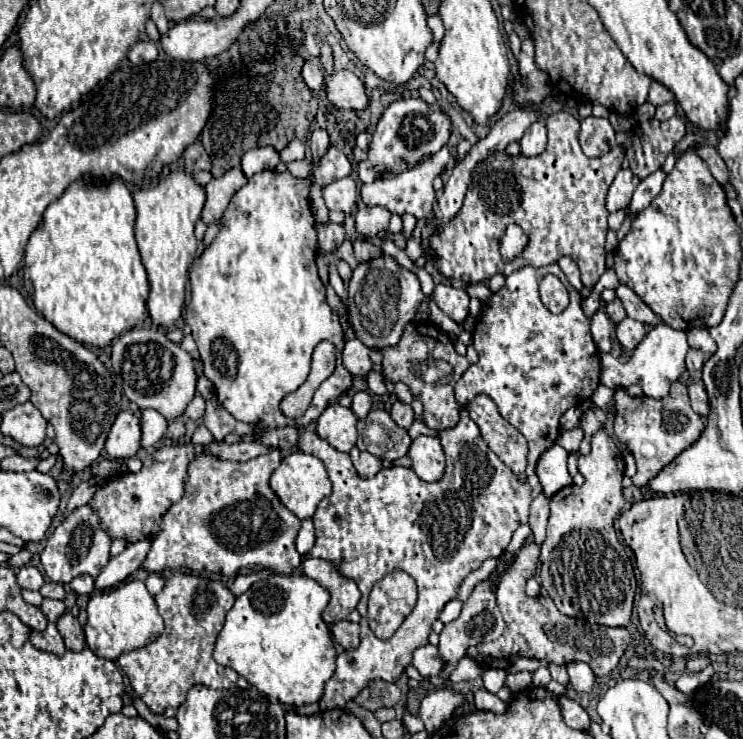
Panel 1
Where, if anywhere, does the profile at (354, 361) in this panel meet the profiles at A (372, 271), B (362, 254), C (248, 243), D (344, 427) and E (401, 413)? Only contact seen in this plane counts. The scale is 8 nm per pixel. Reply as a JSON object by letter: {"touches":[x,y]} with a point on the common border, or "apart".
{"A":{"touches":[361,341]},"B":"apart","C":{"touches":[343,363]},"D":"apart","E":"apart"}

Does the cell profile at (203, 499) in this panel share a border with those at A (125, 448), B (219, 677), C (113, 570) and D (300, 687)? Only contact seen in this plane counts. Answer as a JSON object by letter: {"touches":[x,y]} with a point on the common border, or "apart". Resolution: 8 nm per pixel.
{"A":"apart","B":{"touches":[189,572]},"C":{"touches":[146,554]},"D":{"touches":[283,573]}}

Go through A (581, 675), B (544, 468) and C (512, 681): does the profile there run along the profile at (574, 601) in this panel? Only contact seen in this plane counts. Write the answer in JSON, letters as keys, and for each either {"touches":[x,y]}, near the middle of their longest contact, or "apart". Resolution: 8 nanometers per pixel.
{"A":"apart","B":{"touches":[561,489]},"C":"apart"}

